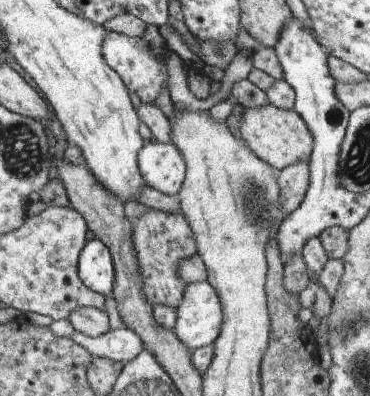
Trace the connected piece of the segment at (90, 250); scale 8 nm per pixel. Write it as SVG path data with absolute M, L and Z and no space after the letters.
M91 238L79 258L81 282L105 297L113 292L113 258L108 247L100 239Z

